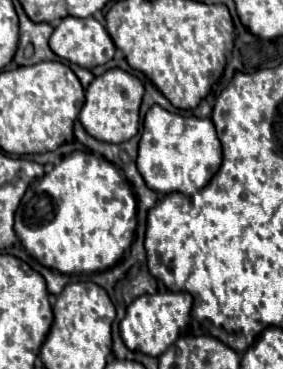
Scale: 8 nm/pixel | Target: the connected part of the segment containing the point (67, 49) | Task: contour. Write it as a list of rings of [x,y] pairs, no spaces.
[[[63,18],[53,30],[49,46],[59,58],[89,70],[109,62],[115,54],[109,32],[95,18]]]

